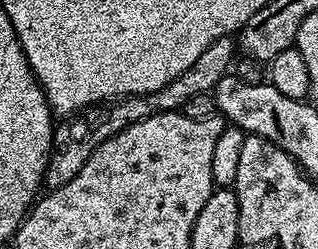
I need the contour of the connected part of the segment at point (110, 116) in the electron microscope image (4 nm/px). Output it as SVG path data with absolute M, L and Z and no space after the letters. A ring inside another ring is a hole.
M231 36L220 37L214 43L210 43L210 47L206 47L206 51L202 51L202 55L198 55L198 59L194 59L194 63L186 67L186 71L182 71L178 79L166 83L166 87L153 93L144 93L140 97L121 97L99 107L89 107L61 120L64 122L61 125L59 122L52 131L52 150L46 163L43 188L51 191L58 187L66 187L66 183L70 183L70 179L74 179L74 175L82 171L86 159L90 159L92 152L118 131L155 113L183 110L185 103L194 99L194 95L212 93L218 79L229 76L237 57L237 42Z

